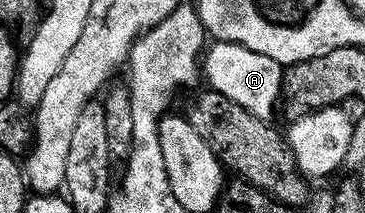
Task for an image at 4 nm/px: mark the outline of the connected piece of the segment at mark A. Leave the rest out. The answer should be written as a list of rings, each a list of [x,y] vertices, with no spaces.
[[[216,41],[207,46],[204,51],[204,79],[211,90],[221,93],[223,98],[232,100],[252,113],[267,120],[281,98],[282,76],[284,67],[280,65],[273,54],[250,49],[236,43]]]

